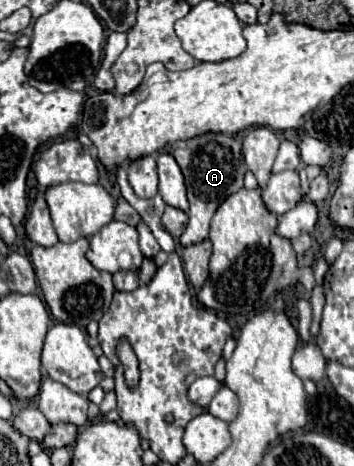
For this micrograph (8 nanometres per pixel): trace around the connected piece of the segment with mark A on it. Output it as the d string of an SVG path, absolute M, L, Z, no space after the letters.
M201 134L189 140L179 140L169 144L169 154L177 160L185 184L187 184L187 198L189 198L189 224L185 232L181 234L179 242L181 246L191 246L199 244L207 238L209 234L209 222L221 204L221 198L227 198L229 194L237 192L243 186L243 176L247 172L243 152L241 152L241 142L235 140L233 136L227 134Z

